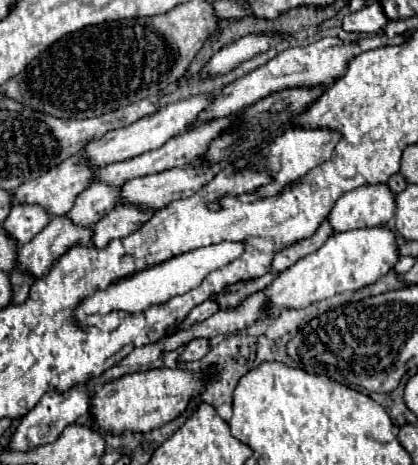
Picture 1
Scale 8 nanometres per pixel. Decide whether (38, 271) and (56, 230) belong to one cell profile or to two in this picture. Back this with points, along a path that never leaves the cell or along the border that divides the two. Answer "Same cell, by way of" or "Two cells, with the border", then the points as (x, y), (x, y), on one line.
Same cell, by way of (43, 266), (43, 248)

